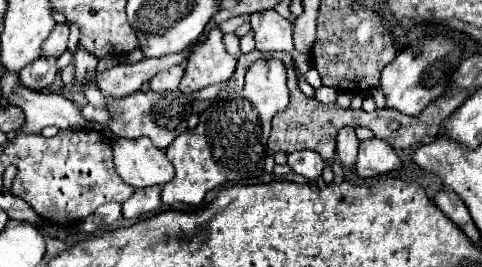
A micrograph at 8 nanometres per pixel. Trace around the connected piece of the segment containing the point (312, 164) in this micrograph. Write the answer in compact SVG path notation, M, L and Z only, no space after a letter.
M300 150L288 154L288 166L292 166L296 174L302 174L304 178L316 182L322 176L324 160L314 150Z

